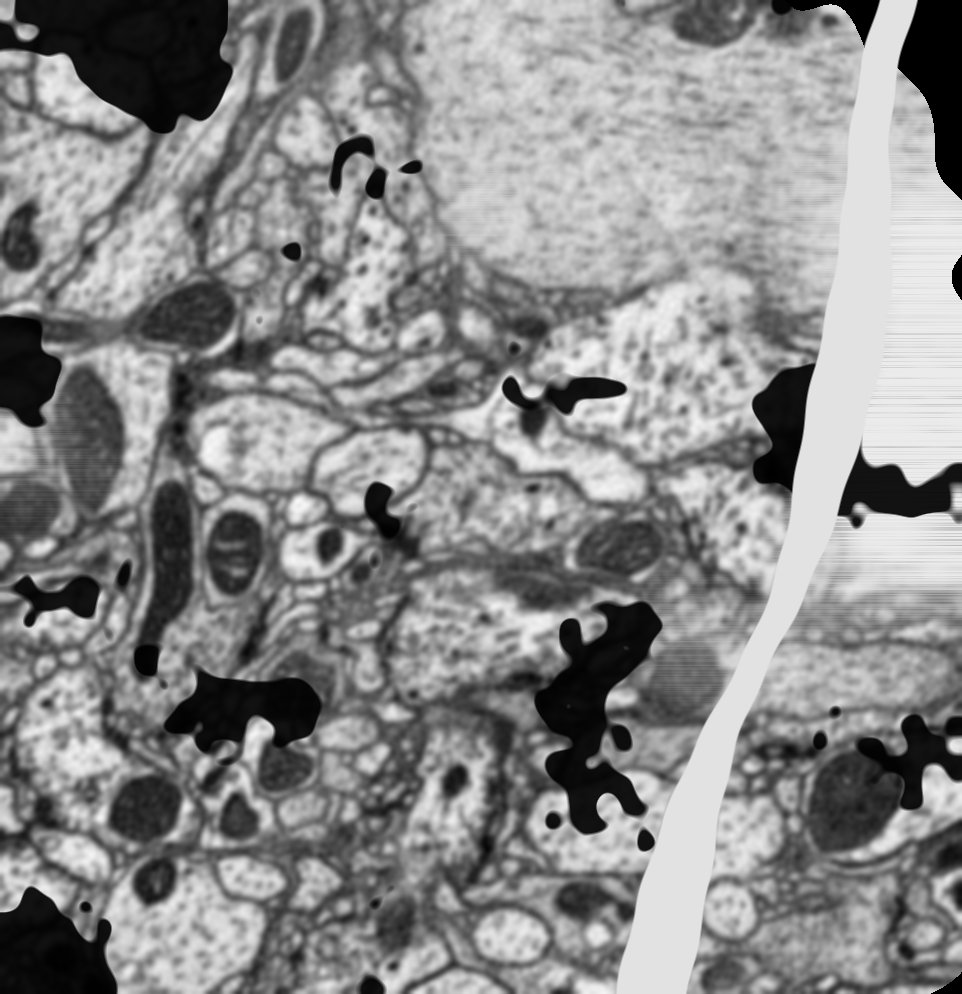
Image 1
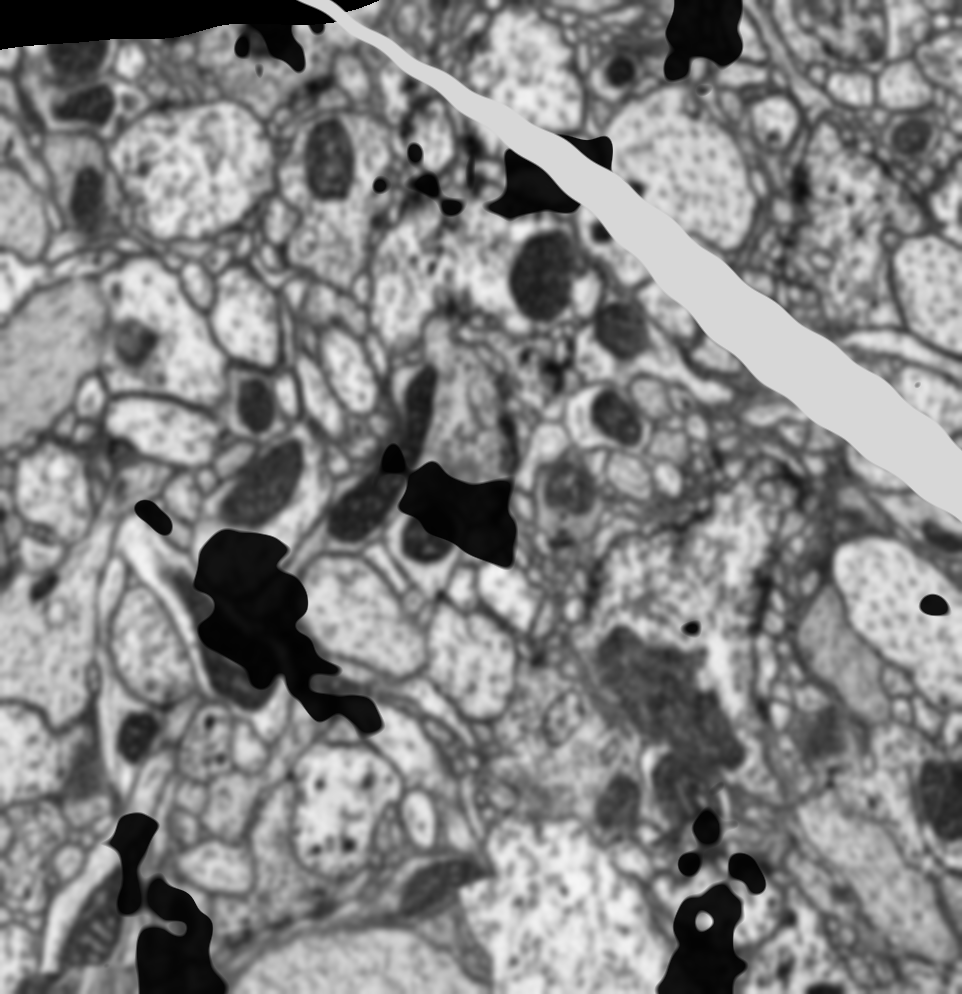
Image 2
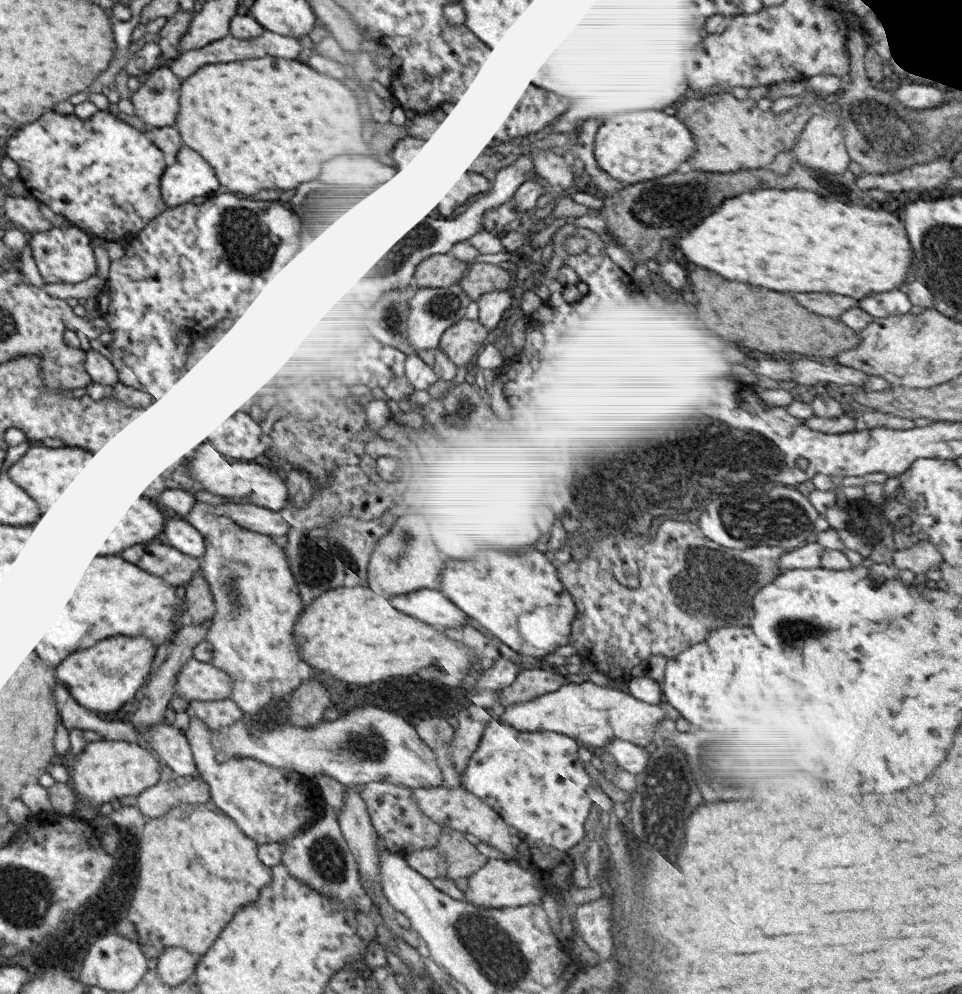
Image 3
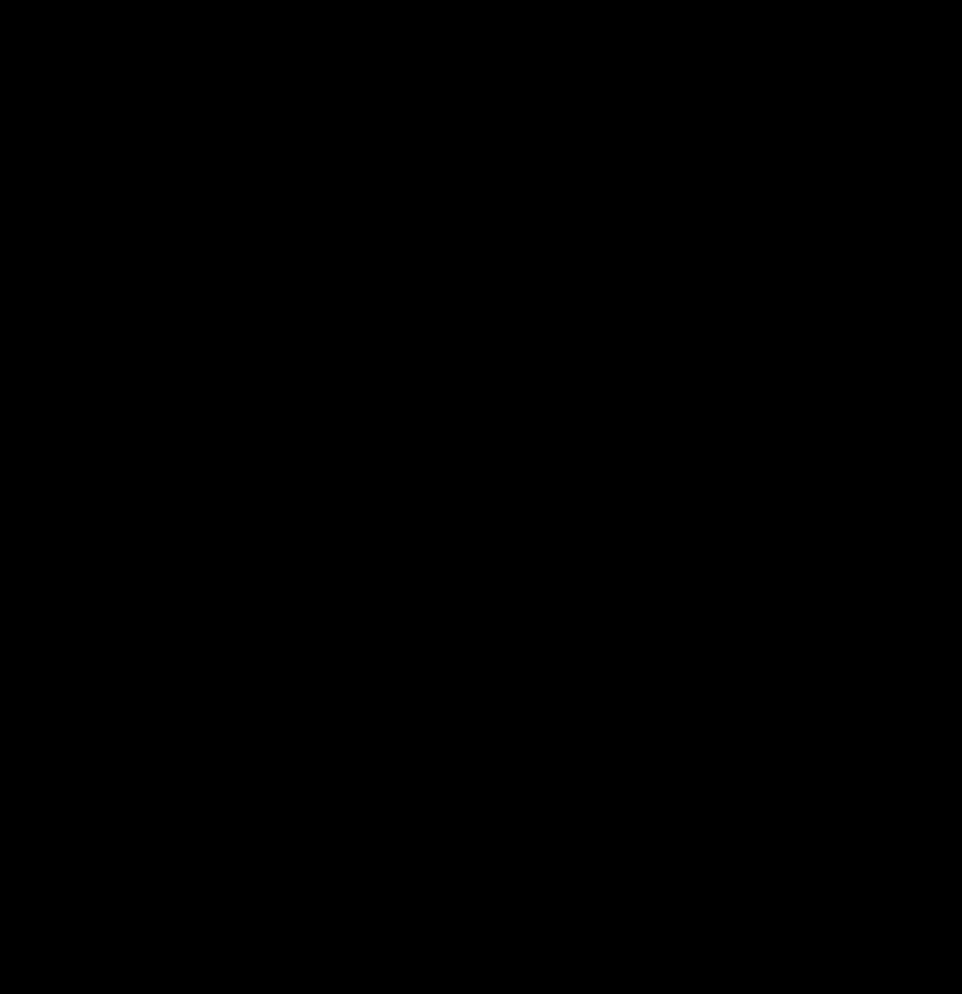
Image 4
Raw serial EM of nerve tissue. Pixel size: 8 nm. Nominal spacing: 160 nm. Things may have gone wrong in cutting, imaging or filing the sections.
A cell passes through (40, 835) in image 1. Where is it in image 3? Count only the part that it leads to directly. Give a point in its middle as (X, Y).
(189, 176)

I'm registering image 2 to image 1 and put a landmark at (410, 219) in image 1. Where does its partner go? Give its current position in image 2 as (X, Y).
(322, 873)

